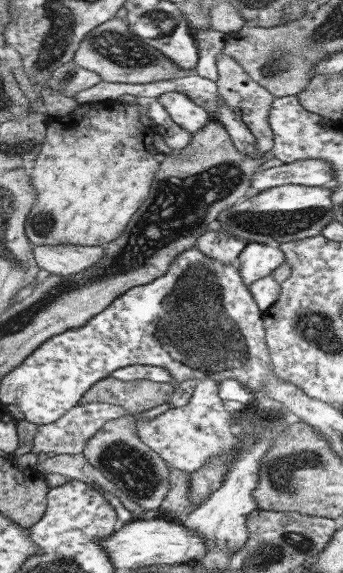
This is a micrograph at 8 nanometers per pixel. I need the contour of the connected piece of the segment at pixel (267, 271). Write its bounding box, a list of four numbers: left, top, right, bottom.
[235,243,284,287]

